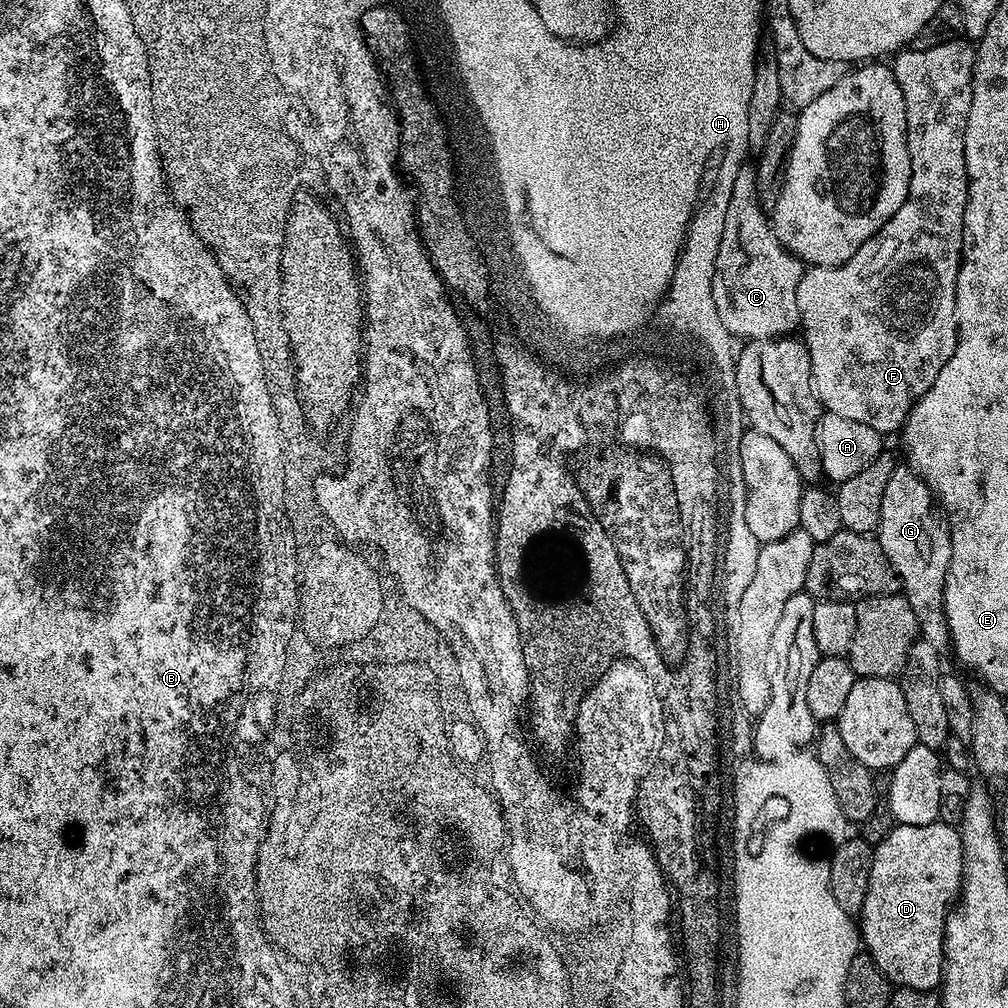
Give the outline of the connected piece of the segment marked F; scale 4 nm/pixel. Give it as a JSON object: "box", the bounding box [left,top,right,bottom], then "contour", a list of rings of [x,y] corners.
{"box":[798,38,976,434],"contour":[[[944,38],[941,44],[932,44],[929,48],[909,47],[895,53],[890,67],[898,78],[898,86],[902,86],[902,98],[906,102],[906,138],[908,139],[908,153],[910,154],[910,190],[906,202],[844,264],[836,268],[809,267],[803,273],[798,282],[798,314],[800,315],[800,328],[804,336],[802,343],[808,347],[810,354],[810,366],[812,367],[812,385],[816,391],[816,397],[820,400],[820,407],[825,413],[833,412],[848,418],[853,422],[865,423],[871,429],[881,434],[899,433],[904,427],[910,410],[916,404],[926,390],[938,378],[938,370],[950,362],[950,358],[956,349],[958,338],[958,322],[956,321],[956,279],[960,269],[960,254],[964,250],[964,211],[968,201],[968,175],[966,174],[966,154],[964,153],[964,131],[966,130],[966,118],[970,114],[970,98],[972,97],[972,71],[976,61],[975,47],[964,38]]]}

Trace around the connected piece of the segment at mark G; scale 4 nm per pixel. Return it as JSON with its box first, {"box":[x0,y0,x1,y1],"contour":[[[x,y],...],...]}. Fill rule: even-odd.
{"box":[878,466,952,649],"contour":[[[897,466],[886,481],[878,529],[878,552],[888,559],[889,566],[904,583],[902,595],[910,602],[910,610],[914,610],[914,618],[920,627],[919,635],[935,648],[947,649],[950,637],[944,613],[944,587],[952,557],[952,543],[947,523],[934,503],[932,491],[907,466]]]}

